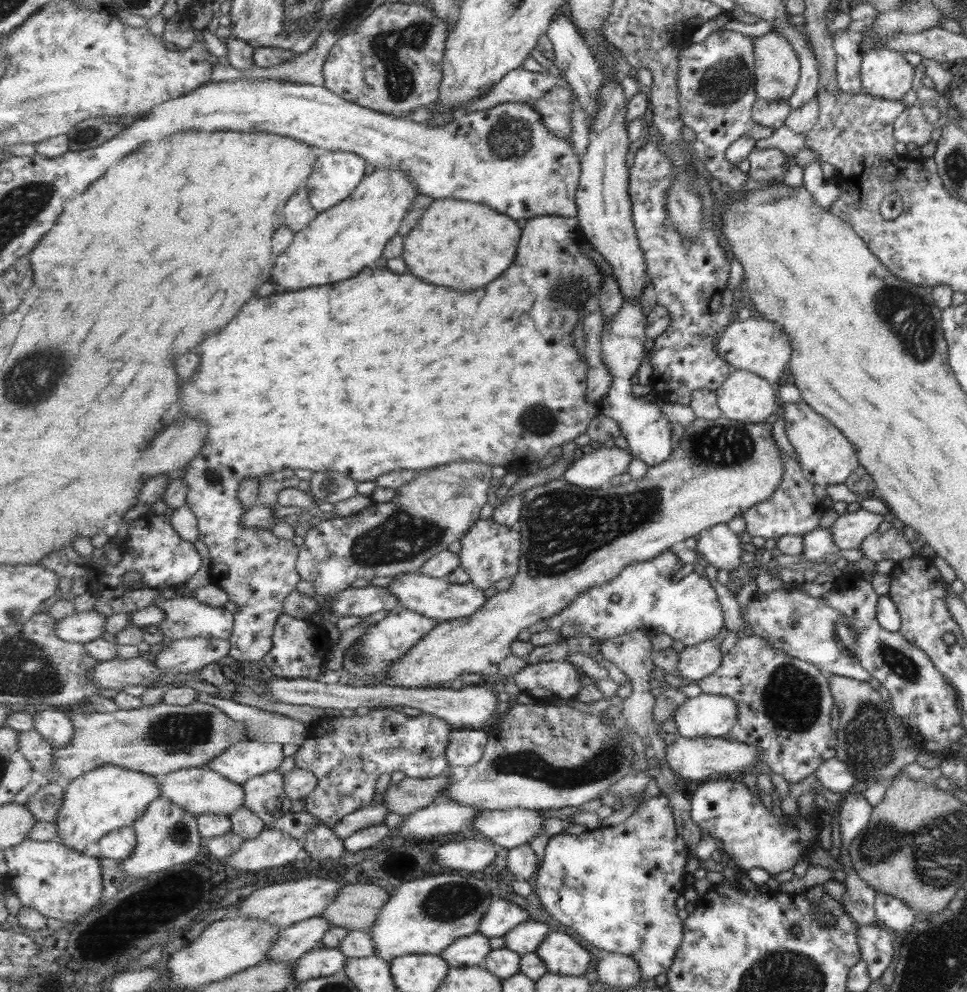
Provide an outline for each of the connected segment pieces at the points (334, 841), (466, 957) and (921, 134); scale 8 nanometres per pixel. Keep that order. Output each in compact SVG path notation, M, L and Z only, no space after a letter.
M317 823L311 832L307 832L307 837L302 841L305 850L315 861L329 860L329 858L337 860L345 856L344 840L328 824Z
M482 932L459 938L447 950L443 950L443 958L449 961L452 968L485 965L491 952L491 937Z
M915 103L906 106L892 124L892 135L895 141L913 143L917 148L930 142L929 135L935 124L926 121L922 105Z

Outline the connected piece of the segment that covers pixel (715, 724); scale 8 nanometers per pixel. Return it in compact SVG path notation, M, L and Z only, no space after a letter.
M705 694L685 699L685 704L677 708L672 719L677 725L677 735L687 738L723 737L730 732L731 726L737 722L737 701L727 695Z

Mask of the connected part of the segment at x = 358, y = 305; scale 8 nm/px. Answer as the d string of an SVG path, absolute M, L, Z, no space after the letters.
M549 214L528 219L523 221L522 224L522 237L519 243L518 254L513 261L513 266L511 266L511 268L509 268L509 270L507 270L501 278L497 278L495 282L491 282L491 286L487 286L487 290L485 290L485 288L481 288L481 290L471 292L471 294L469 294L469 292L459 292L459 290L453 290L453 288L427 284L427 282L423 282L421 278L417 278L415 274L397 274L389 269L388 266L381 266L380 268L378 266L369 266L366 269L363 269L357 276L343 281L334 282L334 284L327 284L319 287L313 286L305 288L301 291L281 292L278 293L279 296L275 296L275 298L271 296L271 298L263 298L263 300L259 300L259 302L257 302L257 300L251 300L251 302L247 302L247 306L243 306L243 314L239 314L239 318L235 318L235 322L231 322L231 326L227 326L227 336L225 336L225 330L219 330L219 332L211 334L211 338L207 338L207 342L203 342L203 346L199 346L197 354L201 354L201 356L203 356L203 360L201 360L201 368L199 368L199 374L193 378L193 382L187 382L187 386L183 386L183 390L187 390L187 398L185 398L187 408L185 408L185 412L189 410L189 412L191 412L191 416L201 416L201 418L209 420L209 422L211 422L211 436L207 436L207 440L205 440L207 441L207 444L205 444L205 448L201 450L201 454L199 454L199 456L195 456L195 458L189 462L187 468L183 469L184 475L181 479L183 479L183 481L187 481L187 483L189 483L189 487L191 488L186 503L188 503L189 508L192 510L198 521L198 531L200 533L198 539L207 546L210 553L211 582L219 585L223 588L223 590L226 590L230 600L239 606L239 611L233 613L233 634L231 634L231 636L227 639L231 642L231 652L229 652L230 663L241 663L244 660L247 662L259 662L259 660L264 660L266 654L269 653L271 648L274 646L274 629L276 628L279 617L281 617L284 613L285 600L287 600L287 597L293 591L297 590L297 584L299 584L302 580L302 576L299 575L298 572L300 546L297 546L293 540L286 540L285 538L276 536L269 530L269 528L246 528L246 526L244 526L246 511L243 510L242 501L239 499L239 481L245 480L249 477L261 479L272 476L272 474L278 475L282 468L291 468L293 470L301 468L311 470L314 473L335 470L339 473L353 477L353 479L357 480L357 482L367 482L367 480L375 480L375 478L389 474L390 472L393 472L393 470L397 470L397 468L407 468L407 470L427 470L437 468L439 464L445 464L445 462L449 464L449 462L465 462L465 460L485 462L485 464L491 466L502 466L509 473L524 473L527 466L531 466L531 464L535 464L535 462L543 460L543 458L551 452L551 448L555 448L555 446L561 447L565 444L565 442L573 442L573 440L577 440L581 434L586 434L587 430L589 430L591 421L598 417L600 412L599 406L597 404L594 405L587 402L587 376L589 376L587 356L585 356L584 353L581 354L581 350L575 346L575 338L573 338L573 332L575 332L575 328L577 328L577 324L579 324L579 320L581 320L583 316L581 316L575 308L571 308L571 306L569 306L569 302L567 302L567 306L563 306L563 302L559 302L559 300L551 300L551 298L555 298L555 286L557 286L557 282L559 282L559 280L567 280L567 278L571 278L571 276L585 276L585 278L589 278L589 286L597 286L597 288L601 288L601 286L604 286L603 271L601 271L603 268L601 268L601 266L599 266L599 264L597 264L591 256L587 256L587 254L585 254L585 250L583 250L583 243L588 242L588 240L585 238L585 233L581 230L581 224L578 218L567 219L563 216Z

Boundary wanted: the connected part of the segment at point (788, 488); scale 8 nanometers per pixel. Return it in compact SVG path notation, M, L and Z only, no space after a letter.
M781 452L783 461L783 480L774 494L764 502L751 506L745 513L741 514L745 522L745 531L749 537L761 537L763 539L774 539L786 535L803 536L815 531L821 516L826 511L823 501L817 499L813 494L813 485L803 477L801 465L794 461L784 452Z

